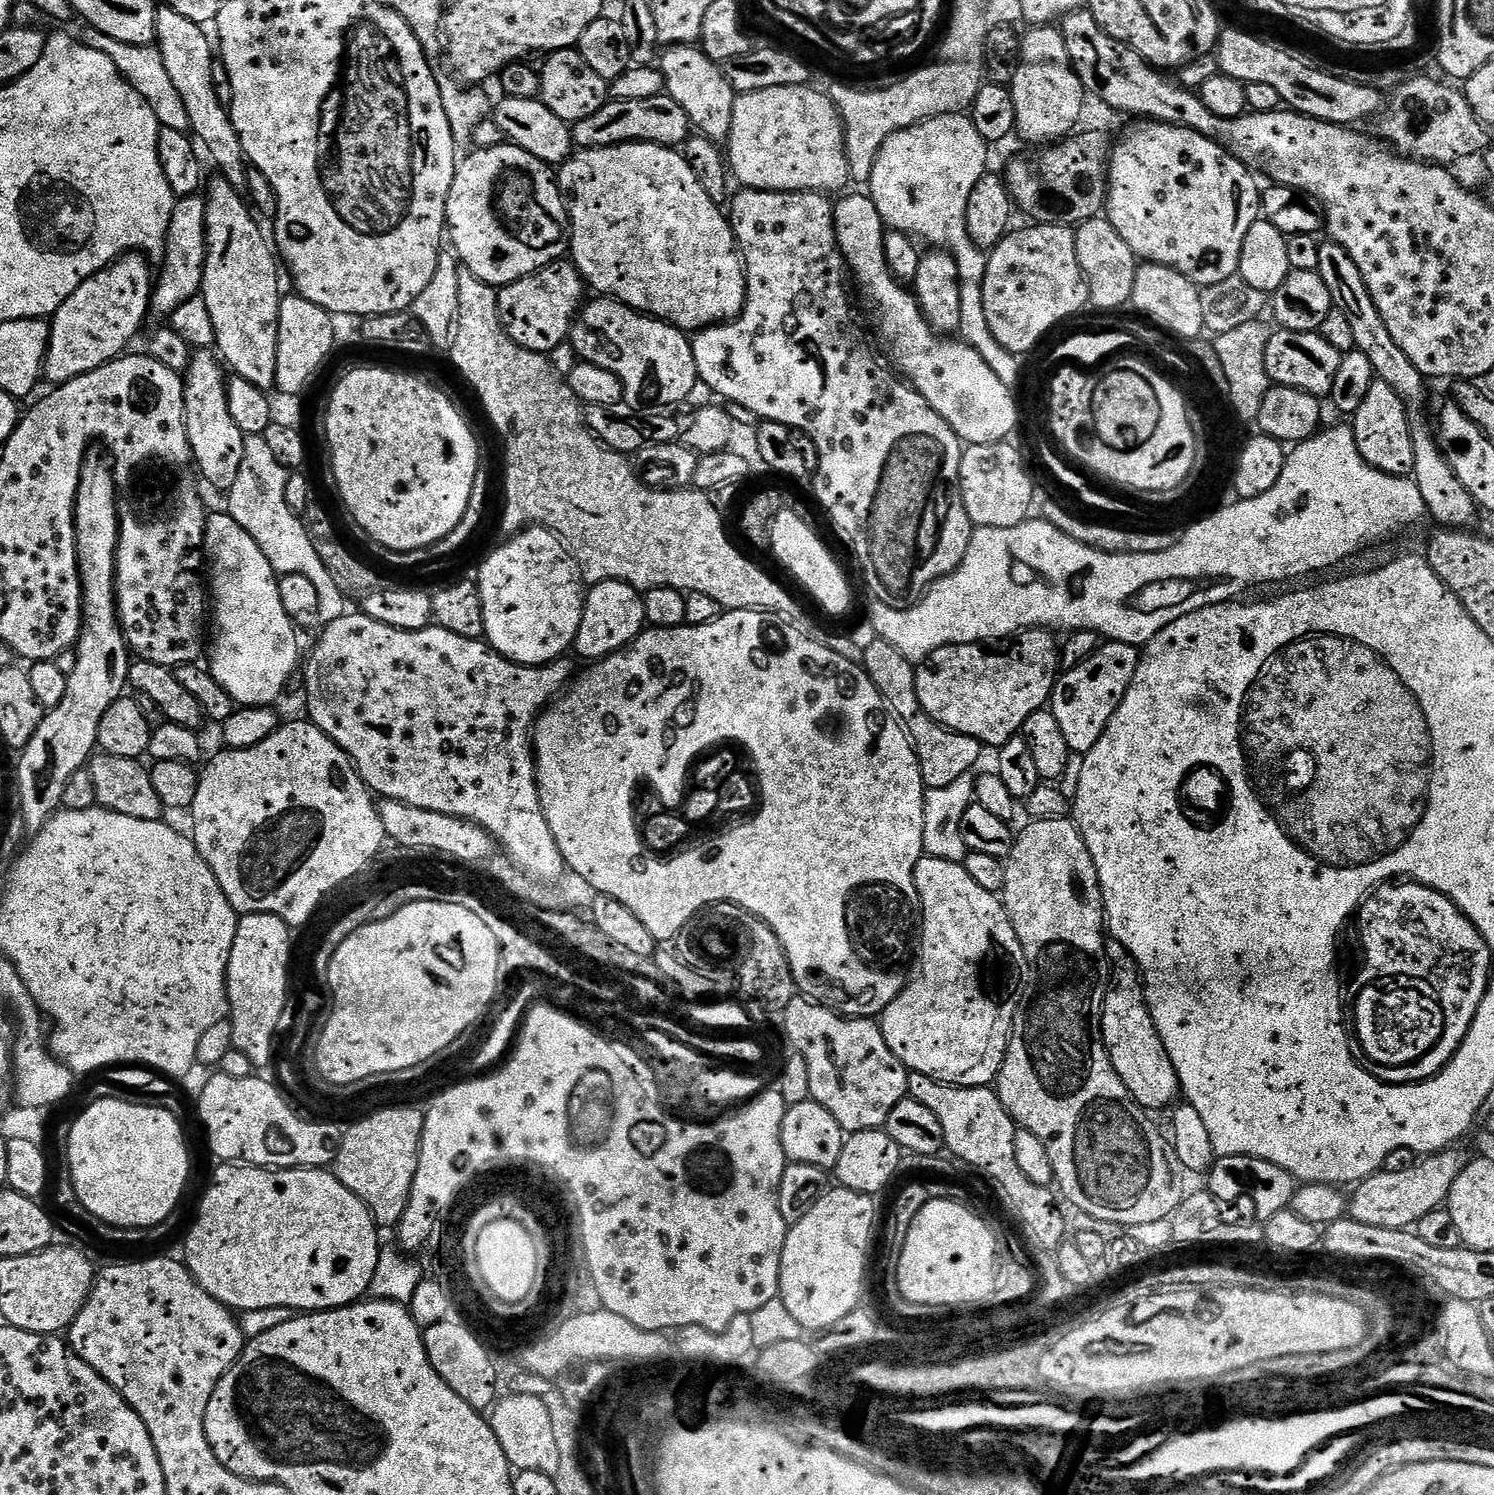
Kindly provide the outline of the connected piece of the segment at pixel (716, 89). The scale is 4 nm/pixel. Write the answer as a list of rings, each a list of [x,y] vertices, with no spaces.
[[[672,46],[665,52],[668,53],[659,57],[658,67],[664,75],[666,94],[686,110],[689,125],[699,135],[717,146],[723,145],[730,134],[730,122],[734,122],[734,102],[738,95],[728,85],[723,67],[696,46]]]

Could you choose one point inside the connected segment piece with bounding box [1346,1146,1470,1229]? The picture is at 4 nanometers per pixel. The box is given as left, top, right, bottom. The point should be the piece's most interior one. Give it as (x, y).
(1397, 1199)

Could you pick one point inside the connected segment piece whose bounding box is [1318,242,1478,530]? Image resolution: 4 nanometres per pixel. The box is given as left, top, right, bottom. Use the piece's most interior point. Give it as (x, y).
(1444, 497)

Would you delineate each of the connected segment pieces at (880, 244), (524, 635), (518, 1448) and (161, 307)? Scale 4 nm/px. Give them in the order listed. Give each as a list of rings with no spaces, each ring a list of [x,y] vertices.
[[[867,194],[843,196],[839,197],[840,201],[838,199],[835,201],[832,210],[832,220],[836,224],[836,247],[851,279],[852,276],[856,279],[856,284],[864,295],[864,304],[872,315],[872,324],[876,327],[889,358],[892,359],[891,367],[911,384],[918,394],[922,394],[922,398],[926,398],[926,402],[930,402],[930,406],[934,406],[934,410],[938,410],[942,418],[946,418],[954,434],[959,436],[965,445],[999,444],[1007,441],[1018,428],[1018,400],[1016,396],[1012,397],[1013,389],[1002,386],[1002,381],[995,376],[994,370],[986,366],[982,354],[975,352],[963,340],[949,338],[947,335],[935,332],[928,325],[915,295],[901,281],[893,278],[886,266],[884,253],[886,229],[871,196]]]
[[[529,526],[503,542],[480,568],[484,640],[513,664],[551,664],[576,643],[586,595],[579,567],[563,540],[548,528]]]
[[[507,1395],[491,1409],[489,1424],[515,1471],[540,1471],[555,1478],[560,1468],[560,1453],[556,1445],[550,1413],[543,1398],[528,1395]]]
[[[203,195],[181,196],[177,199],[174,206],[174,214],[170,218],[170,230],[168,237],[164,240],[164,254],[162,263],[164,265],[158,268],[158,275],[155,277],[152,285],[152,302],[150,312],[153,317],[164,316],[170,318],[186,302],[197,299],[201,295],[200,287],[204,277],[204,263],[206,262],[206,206],[204,205]]]

